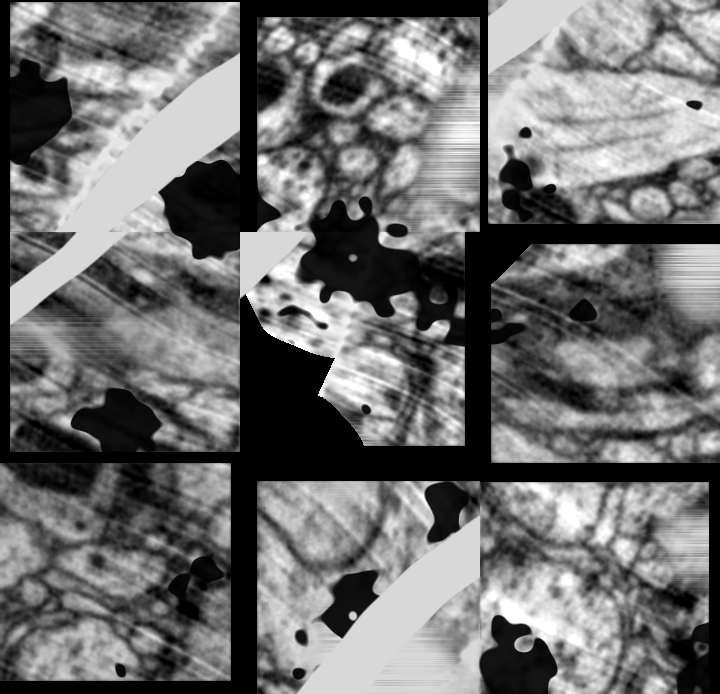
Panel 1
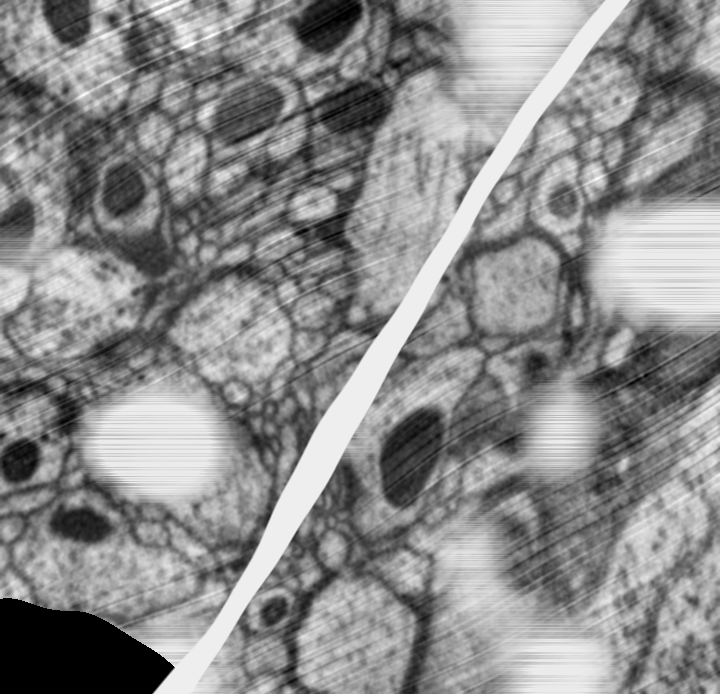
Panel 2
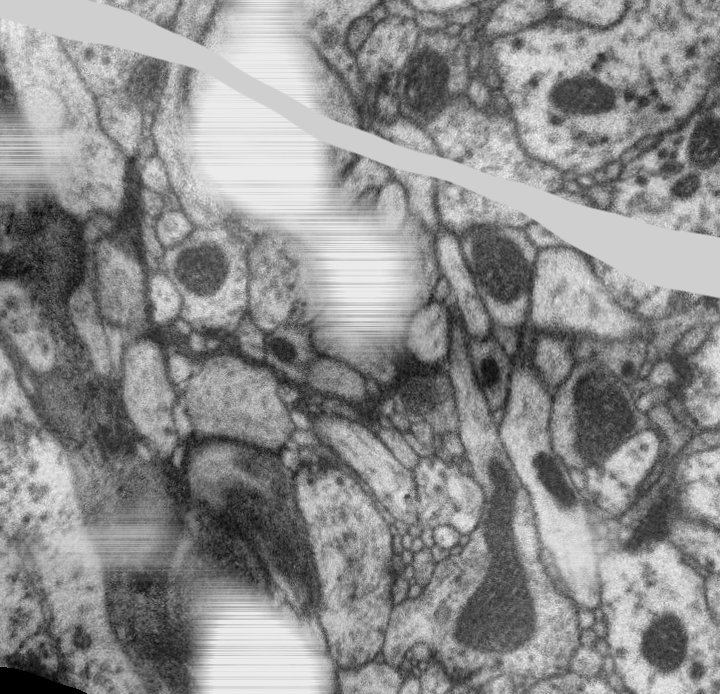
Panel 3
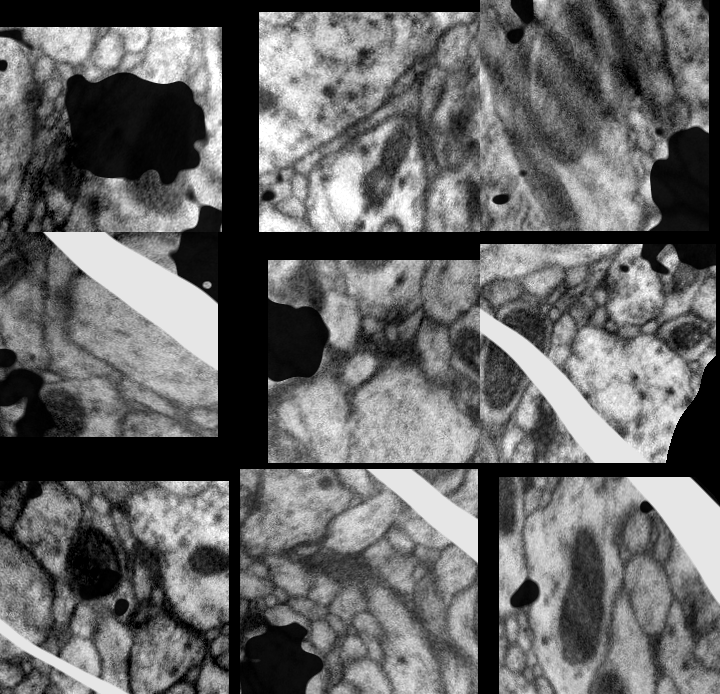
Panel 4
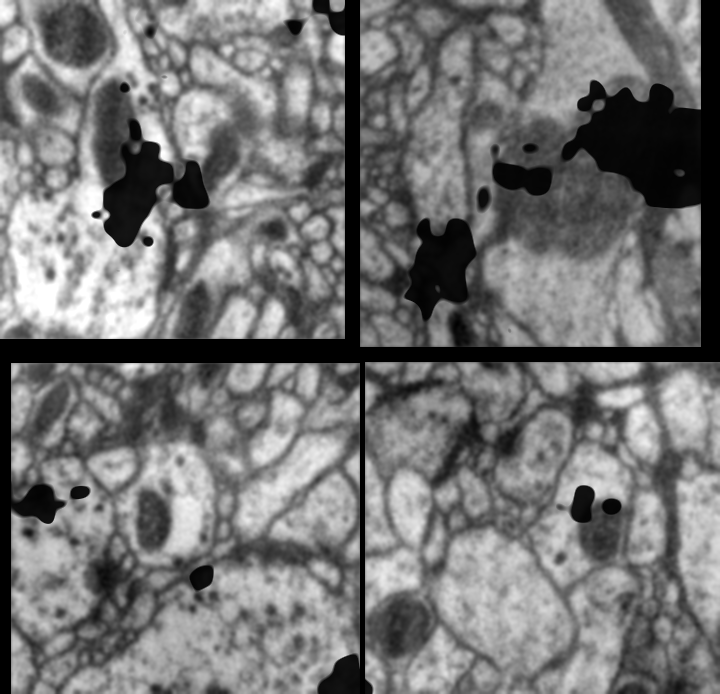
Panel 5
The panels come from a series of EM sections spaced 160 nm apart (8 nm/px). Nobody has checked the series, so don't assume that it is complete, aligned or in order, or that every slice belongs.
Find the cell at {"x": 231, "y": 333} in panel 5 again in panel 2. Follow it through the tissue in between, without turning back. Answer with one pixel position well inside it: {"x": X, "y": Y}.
{"x": 155, "y": 131}

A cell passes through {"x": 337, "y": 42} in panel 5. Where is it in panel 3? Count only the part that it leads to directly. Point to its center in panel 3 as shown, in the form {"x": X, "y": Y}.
{"x": 375, "y": 687}

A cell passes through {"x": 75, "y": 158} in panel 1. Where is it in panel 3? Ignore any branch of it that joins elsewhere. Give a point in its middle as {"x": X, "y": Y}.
{"x": 234, "y": 399}

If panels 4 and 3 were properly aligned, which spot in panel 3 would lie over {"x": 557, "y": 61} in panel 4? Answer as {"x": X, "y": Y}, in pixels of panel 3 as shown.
{"x": 192, "y": 553}

